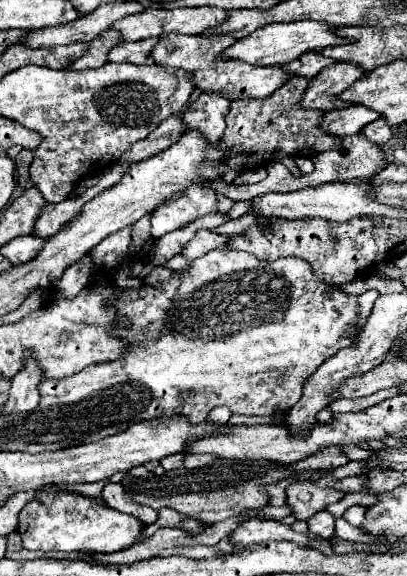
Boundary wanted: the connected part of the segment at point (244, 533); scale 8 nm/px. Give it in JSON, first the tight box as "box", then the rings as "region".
{"box":[230,519,320,549],"region":[[[268,519],[242,521],[230,533],[230,543],[234,545],[234,549],[242,549],[242,547],[252,545],[252,543],[264,543],[264,541],[274,541],[274,539],[292,541],[296,545],[310,547],[310,541],[320,539],[320,537],[316,537],[314,533],[308,533],[308,535],[294,533],[290,529],[290,525],[284,525],[284,523],[278,523],[278,521],[268,521]]]}

